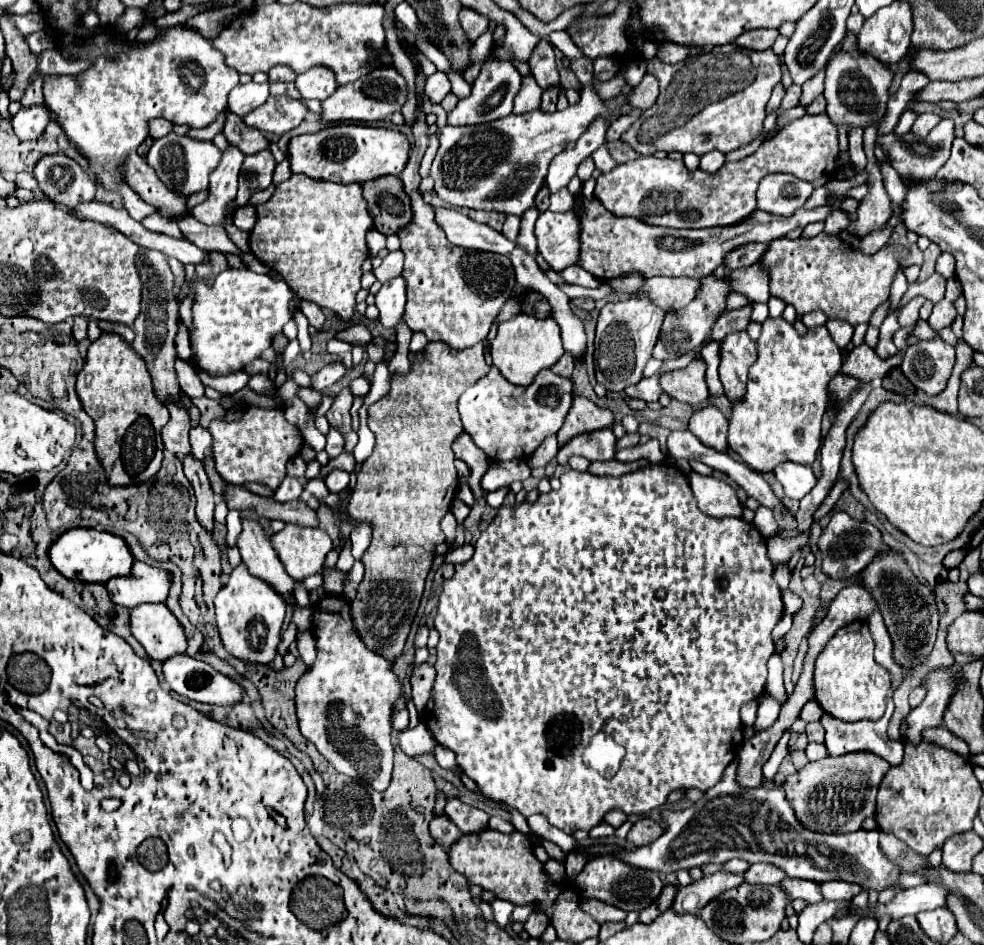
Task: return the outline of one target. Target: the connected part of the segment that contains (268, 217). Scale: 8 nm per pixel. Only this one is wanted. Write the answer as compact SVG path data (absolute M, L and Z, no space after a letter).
M292 173L288 181L276 185L270 201L258 205L256 225L250 231L250 251L270 269L280 273L296 297L326 307L342 319L350 319L356 307L354 297L360 291L362 263L368 259L366 235L372 229L374 219L368 211L360 183L342 185L324 179L312 179L304 173Z

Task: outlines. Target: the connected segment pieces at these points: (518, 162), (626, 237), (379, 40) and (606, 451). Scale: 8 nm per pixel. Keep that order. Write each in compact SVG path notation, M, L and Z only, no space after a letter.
M566 31L550 33L550 43L570 59L574 75L578 77L578 81L584 83L580 101L552 115L544 111L530 111L522 115L512 113L492 123L444 127L438 153L430 169L430 175L436 181L434 191L440 195L440 199L454 207L514 213L522 217L522 213L534 205L534 197L542 187L550 159L560 153L566 143L576 141L584 133L588 123L592 123L592 119L608 115L604 111L604 103L594 91L592 59L588 59L574 45Z
M584 199L584 247L580 249L580 267L590 271L594 277L606 281L630 271L642 271L644 277L666 275L666 277L708 277L724 257L734 251L734 247L746 243L770 243L774 239L786 237L796 227L806 227L810 223L826 221L830 213L838 211L836 205L822 205L816 209L796 209L794 215L782 217L768 211L752 211L748 219L738 221L728 227L708 227L708 229L662 229L638 223L638 219L620 219L612 215L600 201Z
M296 1L294 5L280 7L280 3L264 5L256 11L242 13L228 25L216 39L214 47L226 55L226 63L234 67L238 73L256 73L270 71L274 65L290 65L296 73L308 71L312 65L326 65L336 73L340 85L360 79L384 63L388 65L388 49L386 49L386 33L384 33L384 7L380 3L352 3L352 5L332 5L332 7L310 7L308 3Z
M610 427L590 431L584 435L576 435L574 439L570 439L568 443L564 443L560 447L556 461L562 467L566 467L570 457L574 457L574 455L586 457L588 461L608 461L616 453L614 443L616 443L616 437L614 437Z

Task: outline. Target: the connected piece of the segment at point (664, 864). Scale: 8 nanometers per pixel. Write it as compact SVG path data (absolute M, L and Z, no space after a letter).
M738 759L726 769L722 779L704 791L702 799L684 811L662 811L666 823L664 833L650 845L636 851L618 853L618 859L632 863L640 869L674 873L678 869L702 867L706 863L726 863L730 859L742 859L748 863L770 863L780 867L788 877L818 879L820 883L832 879L844 879L860 883L864 889L886 889L894 885L900 871L890 863L878 847L878 831L854 831L848 835L828 835L806 829L784 791L778 789L748 789L736 779Z

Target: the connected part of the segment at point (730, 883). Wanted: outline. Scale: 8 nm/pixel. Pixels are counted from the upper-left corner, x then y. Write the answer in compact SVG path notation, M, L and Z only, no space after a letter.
M726 871L706 875L700 881L680 887L678 895L672 903L672 909L676 913L698 913L708 901L712 901L720 893L734 889L742 883L744 883L742 875L734 875L734 873L726 873Z

